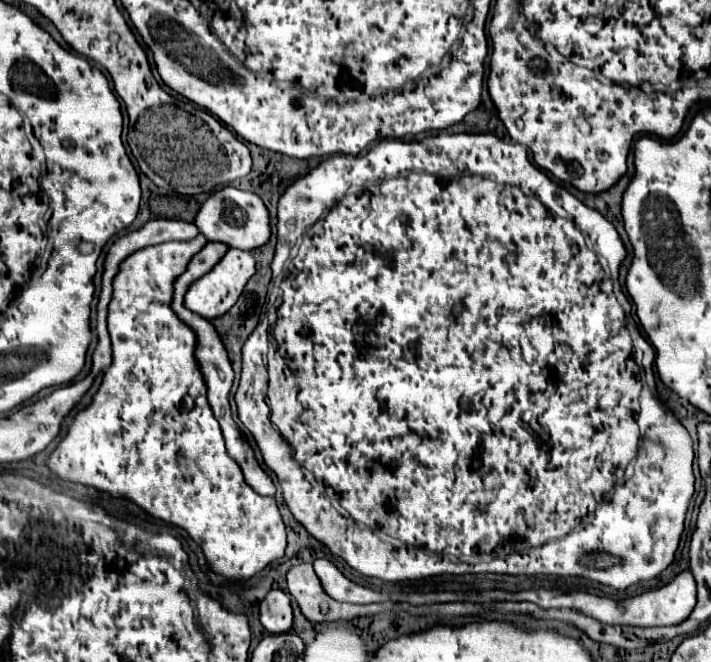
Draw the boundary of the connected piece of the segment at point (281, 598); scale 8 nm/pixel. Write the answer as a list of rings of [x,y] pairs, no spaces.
[[[268,591],[260,603],[260,623],[272,633],[286,633],[292,627],[292,605],[286,591]]]

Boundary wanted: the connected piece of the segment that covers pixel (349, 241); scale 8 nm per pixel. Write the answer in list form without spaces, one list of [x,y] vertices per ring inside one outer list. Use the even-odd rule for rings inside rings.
[[[443,130],[434,137],[412,141],[386,137],[364,155],[328,157],[314,171],[294,181],[278,203],[278,247],[271,269],[273,276],[282,273],[280,293],[270,307],[270,329],[266,319],[260,321],[242,347],[242,377],[236,391],[236,405],[238,417],[254,435],[266,467],[276,473],[284,501],[296,521],[300,521],[332,553],[340,555],[352,569],[366,577],[378,577],[384,581],[424,579],[442,573],[512,573],[572,575],[586,577],[614,589],[626,589],[632,583],[660,575],[674,561],[674,553],[684,531],[688,503],[694,495],[694,449],[690,447],[688,431],[674,415],[652,425],[642,435],[640,443],[636,425],[638,395],[642,389],[640,367],[642,373],[652,371],[654,349],[638,331],[628,333],[626,329],[624,311],[630,315],[630,305],[618,283],[618,267],[624,255],[626,249],[608,219],[552,181],[528,159],[522,145],[506,143],[490,132],[450,135]],[[564,215],[570,215],[574,223],[564,219]],[[298,239],[302,239],[298,253],[290,257],[290,247],[294,247]],[[268,333],[272,345],[268,353],[267,373],[262,351],[268,347]],[[672,439],[680,439],[680,443],[672,445]],[[630,461],[632,475],[624,481]],[[598,553],[618,557],[620,563],[598,569],[588,563],[588,557]]]

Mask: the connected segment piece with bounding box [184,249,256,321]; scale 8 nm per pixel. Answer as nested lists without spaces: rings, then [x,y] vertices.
[[[228,249],[228,253],[222,257],[222,261],[210,273],[206,273],[202,279],[198,279],[198,281],[194,281],[190,285],[190,291],[184,297],[184,305],[190,311],[194,311],[194,313],[198,313],[198,315],[202,315],[202,317],[206,317],[210,321],[216,319],[216,317],[222,317],[238,301],[240,293],[244,291],[248,279],[254,273],[256,273],[256,261],[254,261],[250,251]]]

